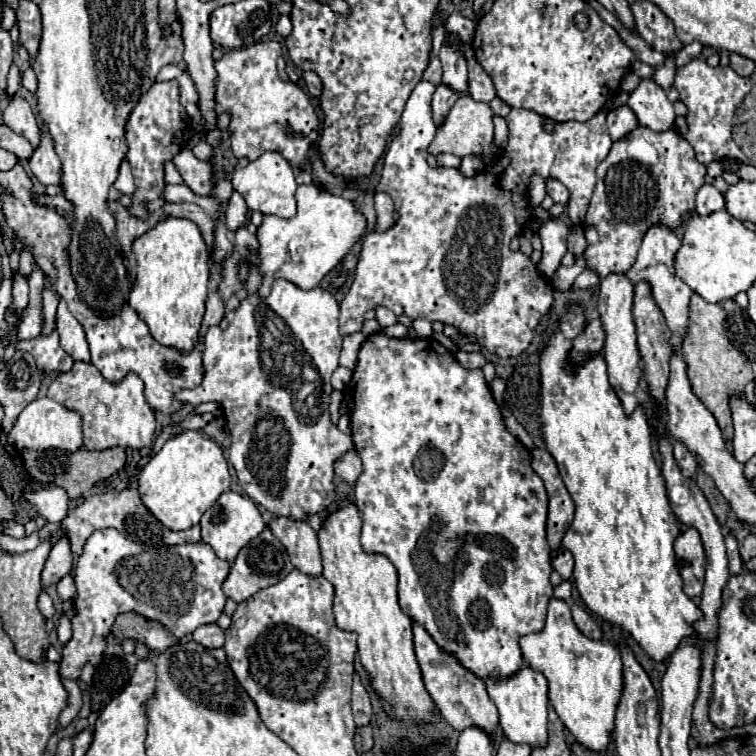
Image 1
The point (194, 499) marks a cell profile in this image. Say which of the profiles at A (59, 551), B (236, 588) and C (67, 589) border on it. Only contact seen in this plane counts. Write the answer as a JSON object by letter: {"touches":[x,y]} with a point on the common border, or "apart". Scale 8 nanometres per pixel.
{"A":"apart","B":"apart","C":"apart"}

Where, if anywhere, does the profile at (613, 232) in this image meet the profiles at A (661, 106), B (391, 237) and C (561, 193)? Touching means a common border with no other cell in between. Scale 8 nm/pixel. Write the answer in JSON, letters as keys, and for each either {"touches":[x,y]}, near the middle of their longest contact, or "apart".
{"A":{"touches":[655,130]},"B":{"touches":[595,184]},"C":"apart"}

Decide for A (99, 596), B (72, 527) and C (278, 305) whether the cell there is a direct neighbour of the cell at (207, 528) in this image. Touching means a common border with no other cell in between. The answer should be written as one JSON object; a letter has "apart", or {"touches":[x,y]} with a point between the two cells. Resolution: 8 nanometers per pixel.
{"A":{"touches":[214,552]},"B":{"touches":[199,532]},"C":{"touches":[251,499]}}

